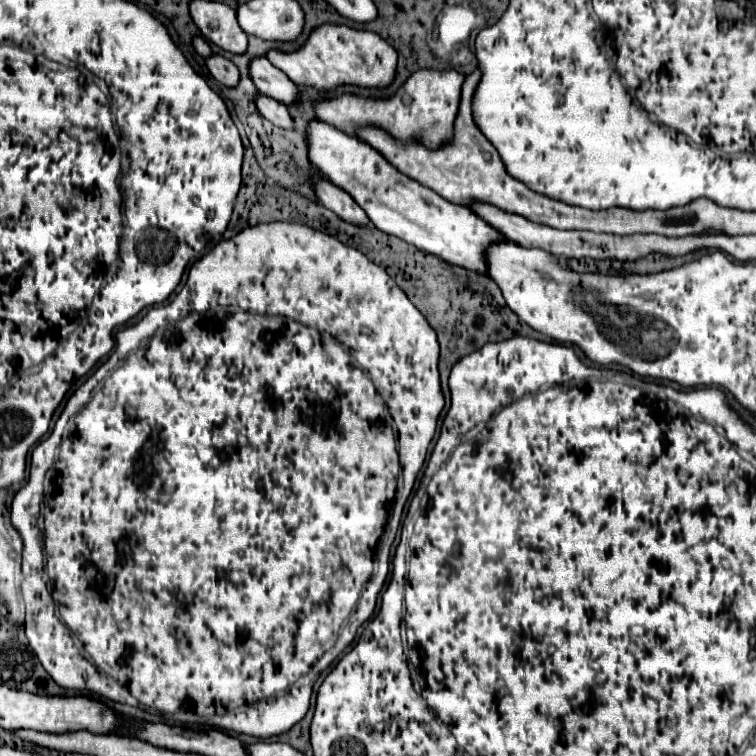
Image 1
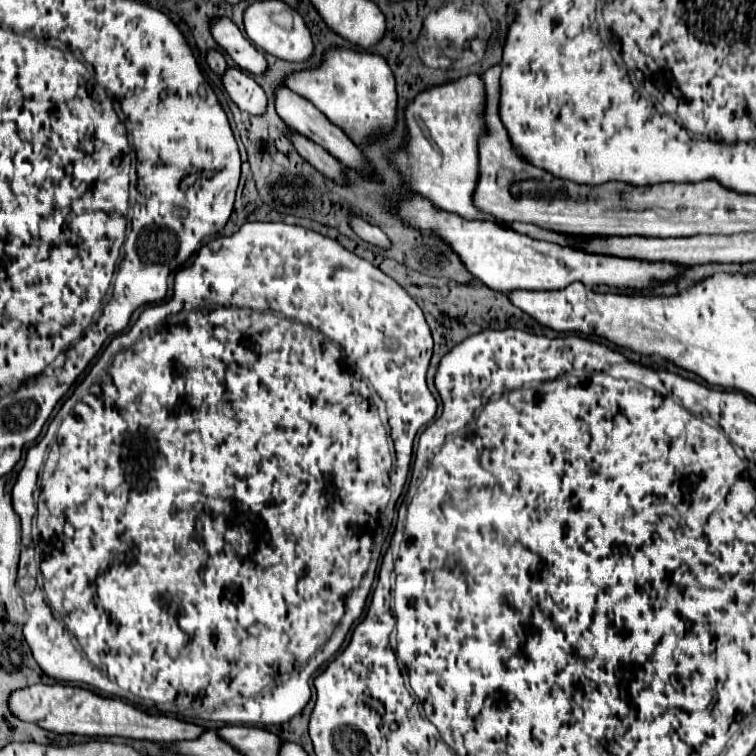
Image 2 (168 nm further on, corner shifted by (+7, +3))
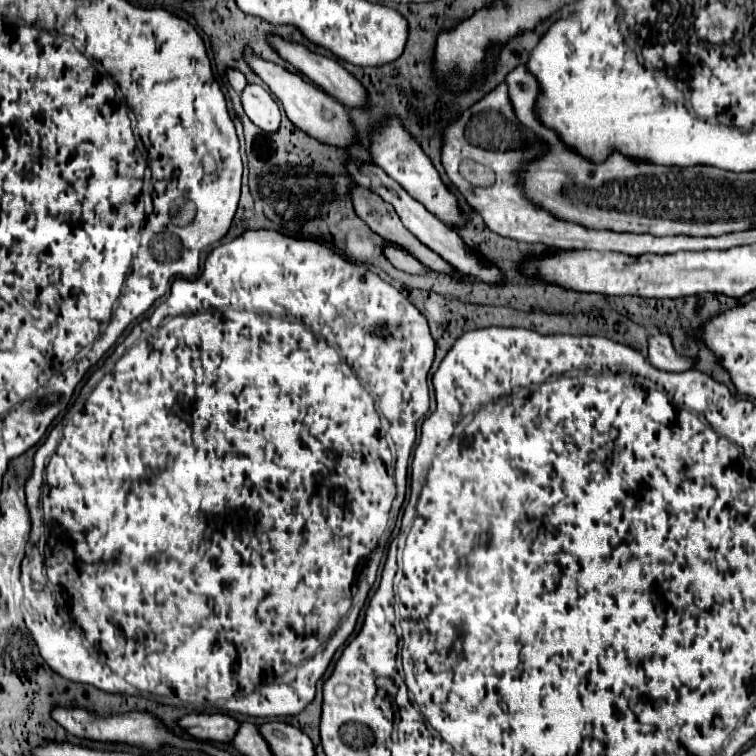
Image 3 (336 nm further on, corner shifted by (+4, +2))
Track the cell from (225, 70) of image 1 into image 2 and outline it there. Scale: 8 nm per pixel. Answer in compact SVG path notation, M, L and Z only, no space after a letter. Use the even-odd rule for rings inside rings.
M227 69L223 75L223 85L233 99L233 103L249 115L263 115L267 111L267 95L255 83L255 79L241 69Z

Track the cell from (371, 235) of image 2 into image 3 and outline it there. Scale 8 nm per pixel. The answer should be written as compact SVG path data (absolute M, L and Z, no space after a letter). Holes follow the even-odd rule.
M386 244L386 246L382 246L382 252L396 268L410 272L410 274L424 274L424 266L410 252L406 252L402 246Z

